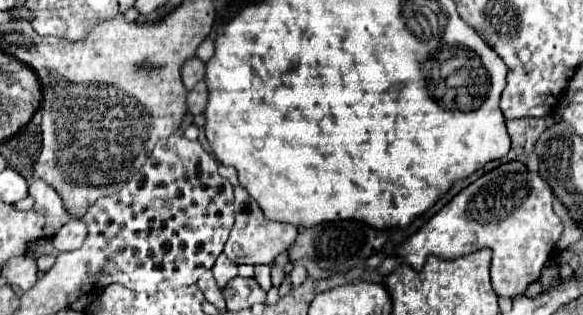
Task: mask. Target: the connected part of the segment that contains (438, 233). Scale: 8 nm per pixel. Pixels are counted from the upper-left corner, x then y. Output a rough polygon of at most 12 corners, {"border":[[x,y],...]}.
{"border":[[519,161],[457,193],[397,255],[493,251],[523,297],[563,235],[551,187]]}

